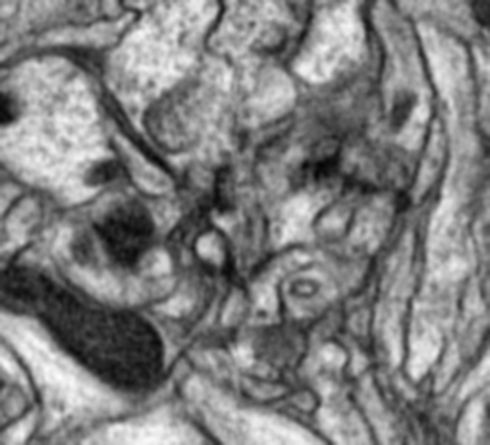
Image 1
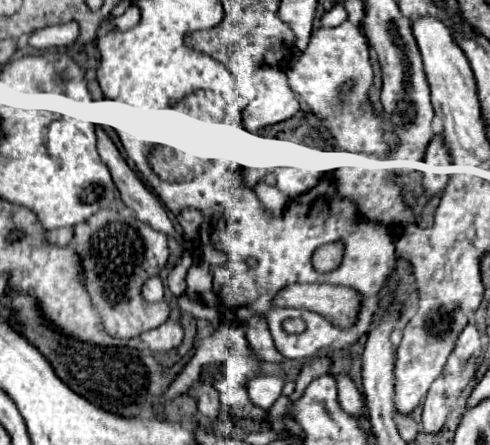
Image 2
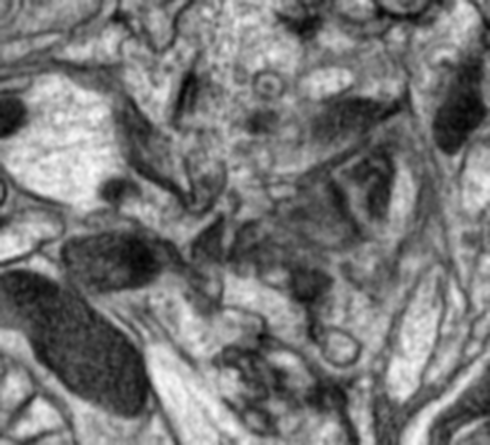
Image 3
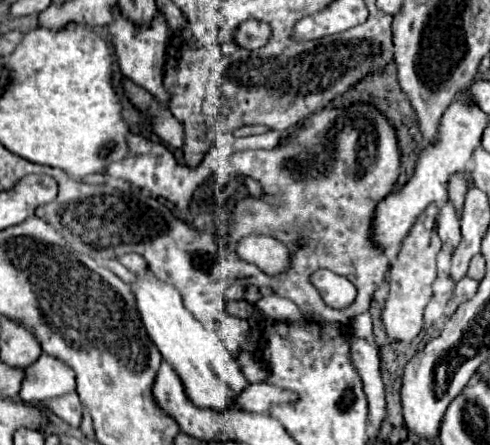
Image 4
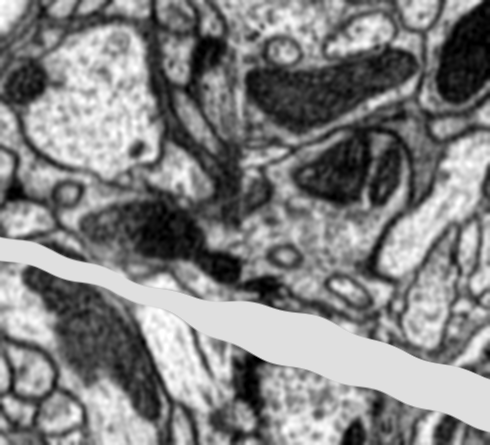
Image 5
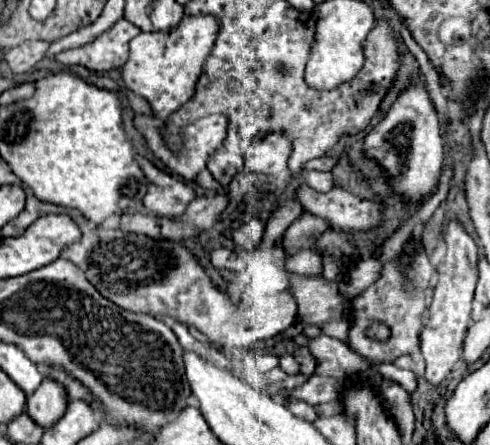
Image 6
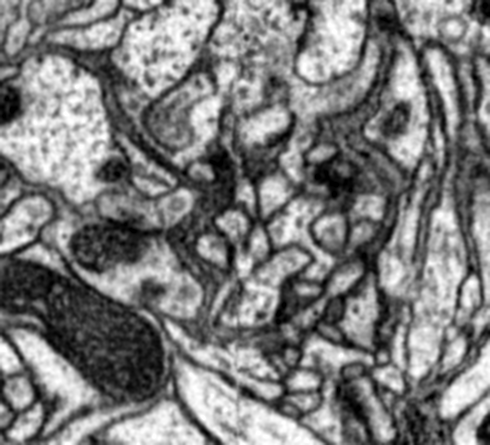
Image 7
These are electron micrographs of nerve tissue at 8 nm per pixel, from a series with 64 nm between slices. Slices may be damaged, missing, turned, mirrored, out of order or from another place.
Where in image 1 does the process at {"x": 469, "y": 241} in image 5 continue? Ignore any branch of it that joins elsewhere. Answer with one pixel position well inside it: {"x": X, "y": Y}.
{"x": 475, "y": 304}

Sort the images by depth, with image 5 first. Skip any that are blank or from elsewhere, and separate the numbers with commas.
5, 4, 3, 6, 7, 1, 2

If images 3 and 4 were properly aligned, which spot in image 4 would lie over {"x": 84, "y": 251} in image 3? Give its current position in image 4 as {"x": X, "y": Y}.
{"x": 78, "y": 212}

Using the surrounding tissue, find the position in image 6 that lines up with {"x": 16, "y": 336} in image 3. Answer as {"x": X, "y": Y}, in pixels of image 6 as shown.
{"x": 49, "y": 342}

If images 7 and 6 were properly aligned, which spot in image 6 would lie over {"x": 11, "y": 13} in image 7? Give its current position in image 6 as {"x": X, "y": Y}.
{"x": 16, "y": 35}

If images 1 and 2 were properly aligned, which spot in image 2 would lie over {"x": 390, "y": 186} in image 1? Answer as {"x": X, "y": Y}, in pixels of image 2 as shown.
{"x": 385, "y": 216}

